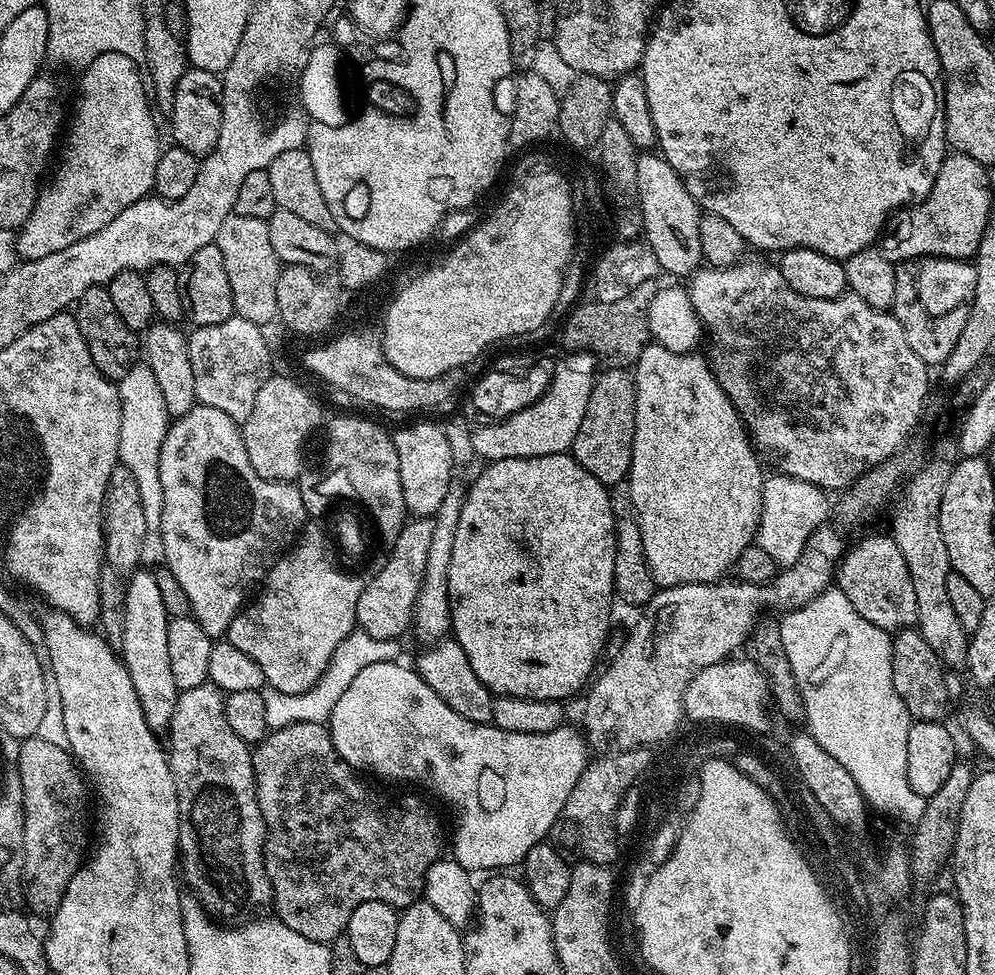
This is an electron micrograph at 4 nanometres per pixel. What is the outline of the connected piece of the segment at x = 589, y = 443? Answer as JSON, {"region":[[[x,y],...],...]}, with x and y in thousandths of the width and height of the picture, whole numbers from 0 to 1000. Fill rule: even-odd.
{"region":[[[611,377],[598,387],[581,445],[577,445],[573,466],[601,494],[618,498],[630,489],[635,477],[637,453],[637,425],[639,424],[639,391],[634,381],[626,377]]]}

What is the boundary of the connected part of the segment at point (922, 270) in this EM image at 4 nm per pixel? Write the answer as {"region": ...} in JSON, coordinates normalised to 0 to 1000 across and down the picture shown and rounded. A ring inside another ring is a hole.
{"region":[[[925,263],[922,267],[910,267],[901,271],[898,310],[894,319],[903,326],[903,330],[907,330],[915,359],[919,359],[919,363],[923,363],[929,373],[945,375],[951,367],[955,367],[955,359],[959,359],[963,343],[967,343],[967,334],[971,334],[971,322],[975,322],[975,314],[979,310],[979,292],[982,289],[980,270],[960,267],[954,263]]]}

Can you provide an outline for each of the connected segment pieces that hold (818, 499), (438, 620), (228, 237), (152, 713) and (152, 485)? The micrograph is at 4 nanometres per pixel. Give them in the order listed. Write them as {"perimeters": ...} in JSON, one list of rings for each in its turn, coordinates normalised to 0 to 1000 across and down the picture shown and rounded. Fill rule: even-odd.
{"perimeters":[[[[780,484],[769,489],[760,557],[778,572],[781,579],[796,579],[810,562],[813,550],[833,532],[832,525],[836,523],[836,517],[834,521],[832,509],[833,506],[829,502],[788,485]]],[[[455,498],[444,511],[436,530],[436,549],[432,555],[432,565],[428,571],[428,589],[420,605],[420,617],[414,631],[416,649],[425,658],[437,658],[447,655],[454,643],[454,621],[450,609],[450,590],[452,589],[452,568],[456,568],[456,544],[460,544],[460,527],[464,527],[467,502]]],[[[236,219],[229,222],[215,247],[223,256],[223,269],[227,269],[227,281],[231,284],[231,302],[235,306],[236,323],[251,330],[268,334],[278,327],[279,281],[282,277],[280,265],[271,252],[269,227],[263,224],[245,224]]],[[[138,585],[132,588],[127,595],[127,638],[123,650],[123,676],[127,687],[131,691],[131,699],[135,702],[135,708],[139,712],[143,732],[154,751],[158,753],[168,752],[179,713],[179,707],[175,699],[175,690],[171,687],[171,663],[167,658],[170,635],[167,622],[163,622],[163,609],[159,606],[156,588],[151,585],[150,587]]],[[[138,372],[119,391],[121,400],[121,470],[120,475],[135,486],[139,494],[139,507],[143,511],[143,528],[147,531],[150,547],[160,547],[163,535],[163,486],[159,486],[159,470],[163,466],[163,453],[169,444],[171,426],[167,409],[159,391],[148,372]]]]}

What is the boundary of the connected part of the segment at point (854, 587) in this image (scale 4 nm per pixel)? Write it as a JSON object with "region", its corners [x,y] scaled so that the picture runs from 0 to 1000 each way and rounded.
{"region":[[[895,549],[868,550],[860,559],[853,561],[845,571],[838,590],[839,602],[854,613],[854,618],[870,638],[878,638],[893,650],[921,640],[923,612],[919,609],[919,597],[915,593],[915,581],[907,572],[901,555]]]}

